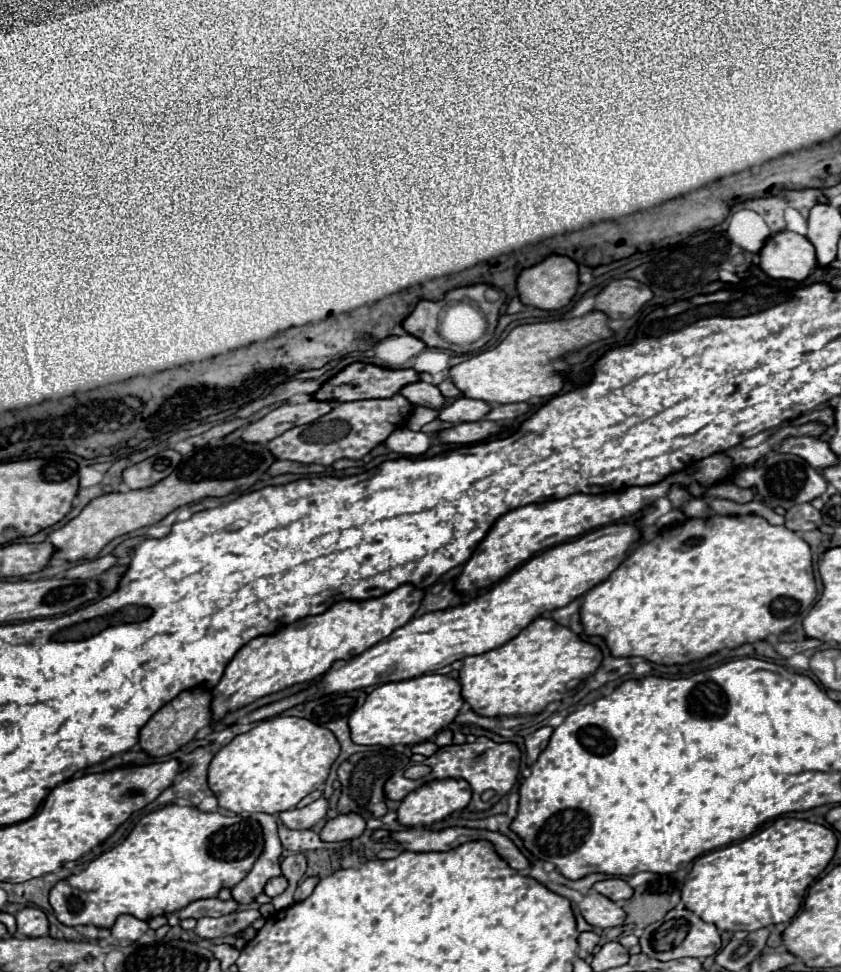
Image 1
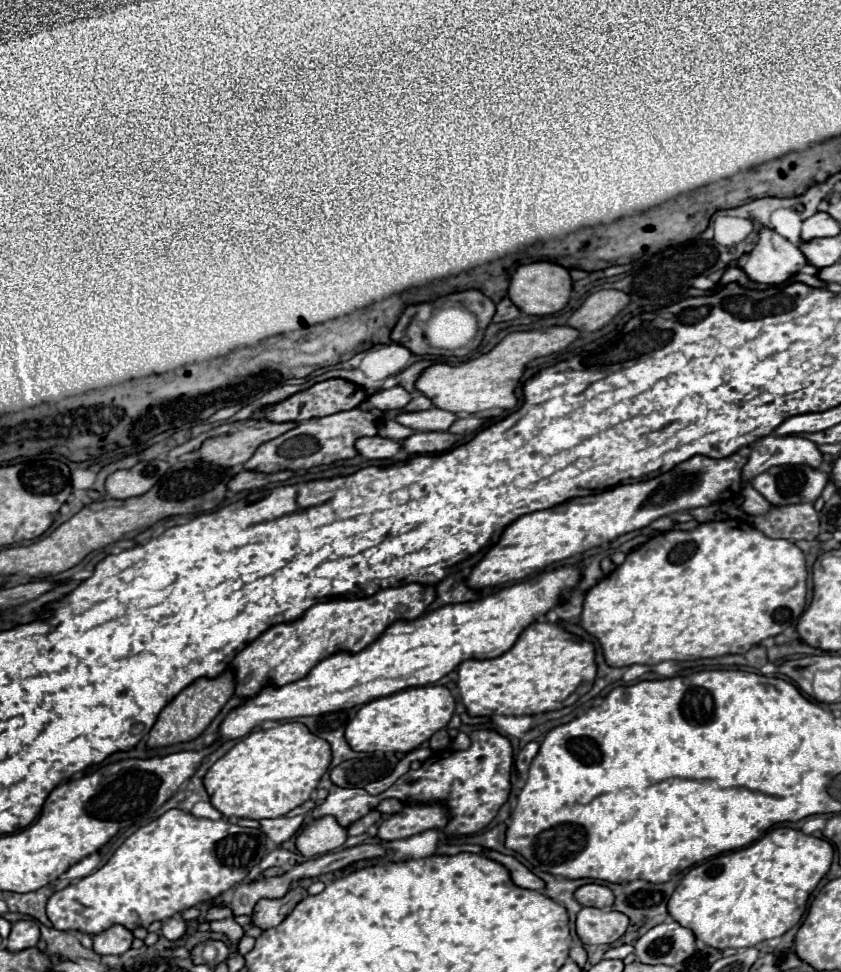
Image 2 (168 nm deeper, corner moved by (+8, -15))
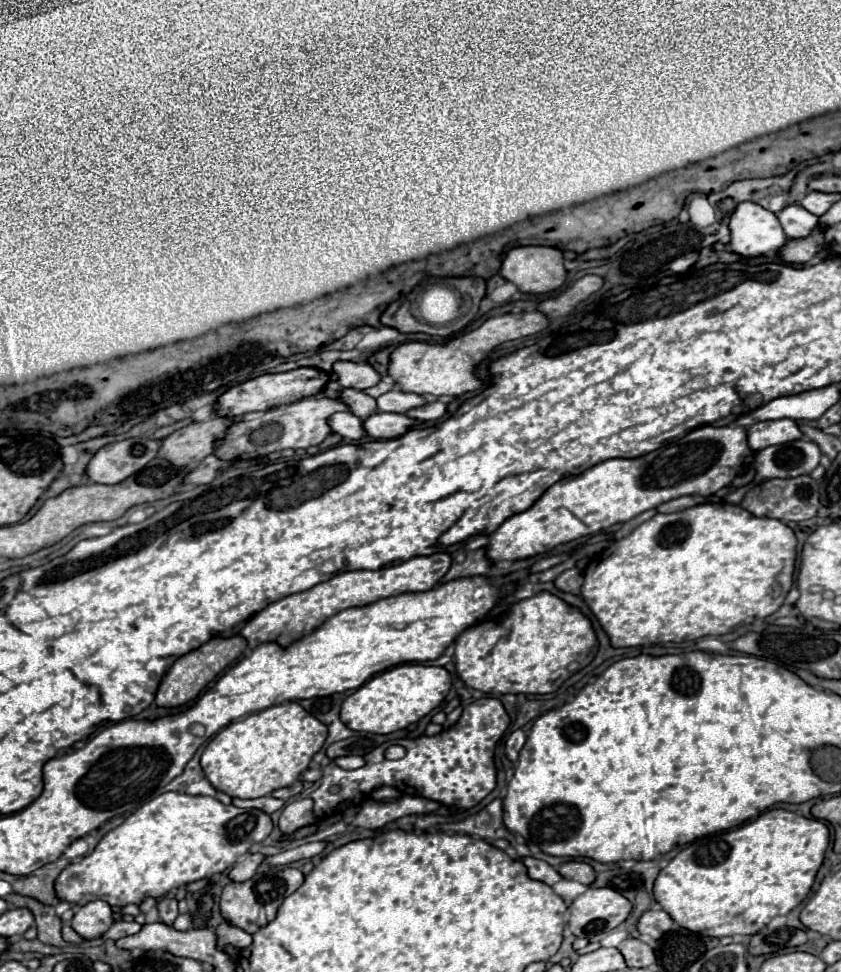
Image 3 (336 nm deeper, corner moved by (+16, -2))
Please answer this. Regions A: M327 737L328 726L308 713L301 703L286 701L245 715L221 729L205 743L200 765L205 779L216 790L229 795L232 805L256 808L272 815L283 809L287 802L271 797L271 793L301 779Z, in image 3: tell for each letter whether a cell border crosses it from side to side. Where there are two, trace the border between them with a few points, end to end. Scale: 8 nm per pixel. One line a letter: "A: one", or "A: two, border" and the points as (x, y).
A: two, border (270, 795), (266, 794), (253, 798), (233, 796), (231, 798)

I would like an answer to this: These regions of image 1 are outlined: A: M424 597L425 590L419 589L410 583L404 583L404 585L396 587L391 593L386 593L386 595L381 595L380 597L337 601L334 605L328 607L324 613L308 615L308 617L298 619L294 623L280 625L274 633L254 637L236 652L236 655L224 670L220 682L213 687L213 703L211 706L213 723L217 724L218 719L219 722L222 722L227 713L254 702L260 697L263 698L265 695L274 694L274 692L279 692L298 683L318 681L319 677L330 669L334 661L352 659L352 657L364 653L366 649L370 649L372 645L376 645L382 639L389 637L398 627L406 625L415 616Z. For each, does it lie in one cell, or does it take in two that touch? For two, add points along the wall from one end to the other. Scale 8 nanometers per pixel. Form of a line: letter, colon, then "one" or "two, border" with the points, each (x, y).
A: one

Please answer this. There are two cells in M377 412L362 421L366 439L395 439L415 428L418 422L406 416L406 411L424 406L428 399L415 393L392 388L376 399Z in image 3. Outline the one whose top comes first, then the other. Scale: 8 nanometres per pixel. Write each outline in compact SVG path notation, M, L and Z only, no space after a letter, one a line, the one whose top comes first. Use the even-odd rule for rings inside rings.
M392 388L376 399L377 412L401 413L412 410L414 407L424 406L428 399L415 393L405 393L398 388Z
M376 412L362 421L366 439L395 439L406 431L415 428L418 422L406 414Z

